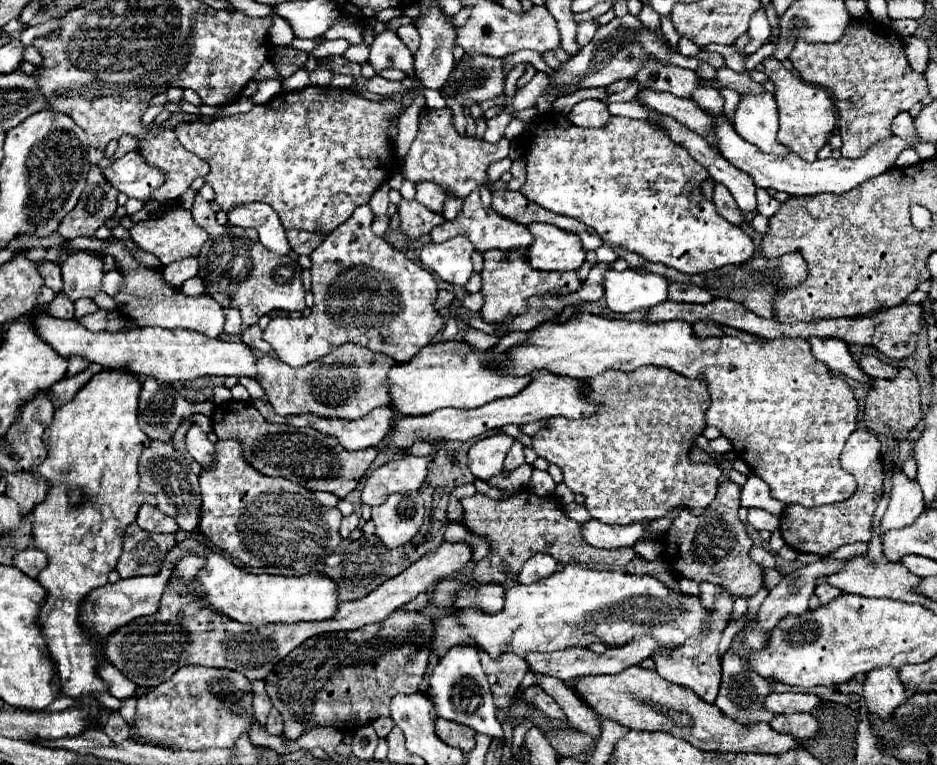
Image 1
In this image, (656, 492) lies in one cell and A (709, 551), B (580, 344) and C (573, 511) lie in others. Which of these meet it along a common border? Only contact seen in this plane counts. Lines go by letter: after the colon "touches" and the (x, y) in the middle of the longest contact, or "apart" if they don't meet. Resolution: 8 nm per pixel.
A: touches (706, 505)
B: touches (672, 370)
C: touches (588, 511)

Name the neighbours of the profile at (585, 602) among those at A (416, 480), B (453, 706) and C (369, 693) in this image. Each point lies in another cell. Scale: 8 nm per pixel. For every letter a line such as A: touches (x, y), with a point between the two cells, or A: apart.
A: apart
B: touches (458, 644)
C: touches (432, 635)

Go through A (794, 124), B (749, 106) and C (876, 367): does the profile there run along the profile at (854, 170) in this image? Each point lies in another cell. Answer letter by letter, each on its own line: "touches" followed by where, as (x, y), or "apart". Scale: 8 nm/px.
A: touches (804, 159)
B: touches (755, 146)
C: apart

